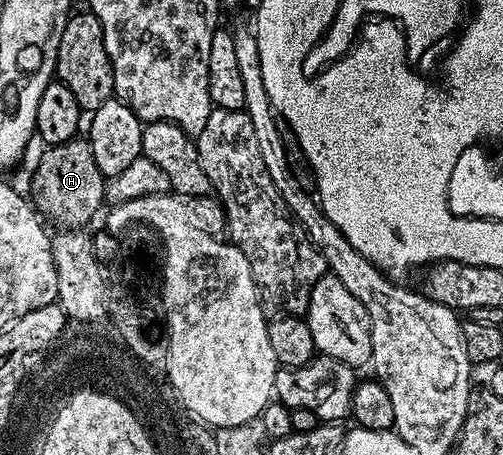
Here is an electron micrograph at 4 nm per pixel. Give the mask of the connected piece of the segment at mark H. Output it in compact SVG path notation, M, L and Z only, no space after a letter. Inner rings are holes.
M86 139L65 141L43 148L39 166L29 181L34 188L32 201L37 212L47 222L55 221L62 229L86 227L93 219L94 212L101 207L102 201L104 202L108 184L107 178L102 176L100 167L96 167L92 147Z

